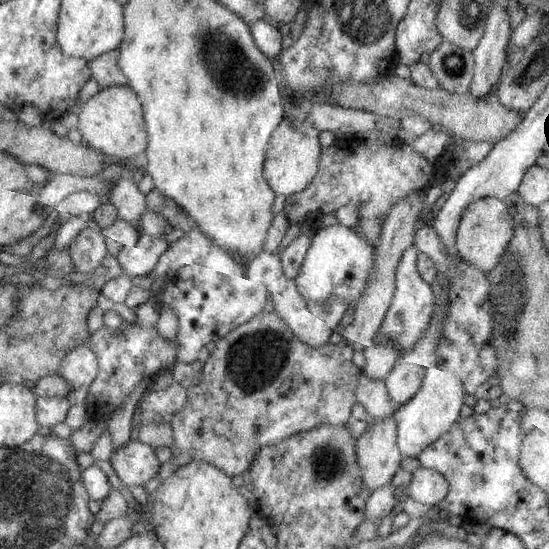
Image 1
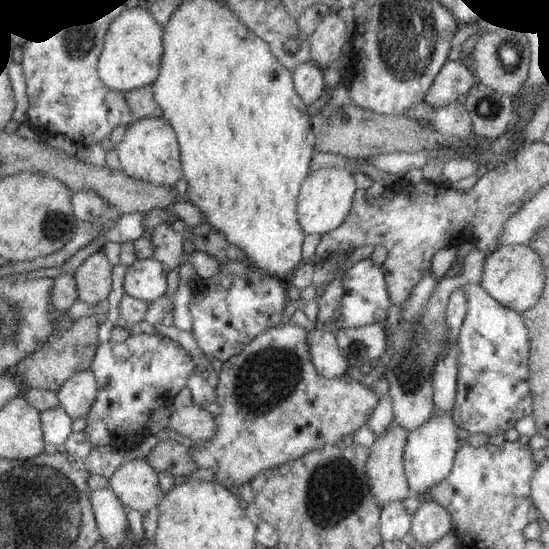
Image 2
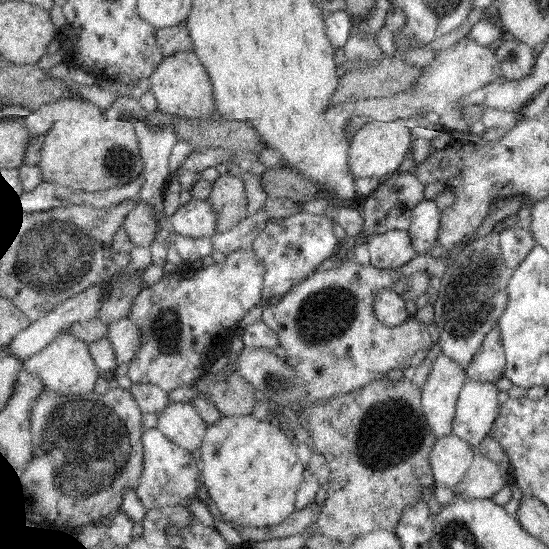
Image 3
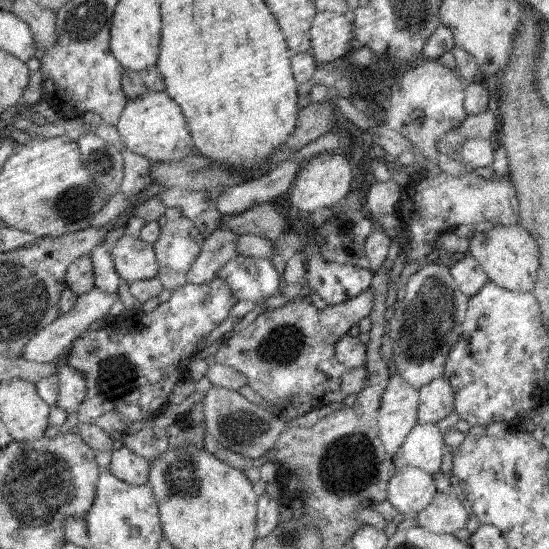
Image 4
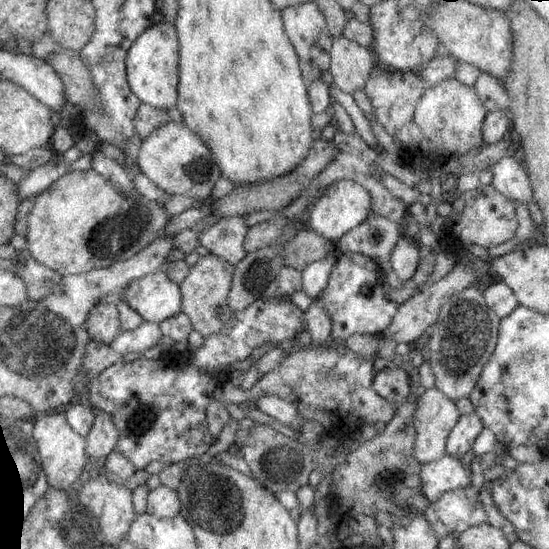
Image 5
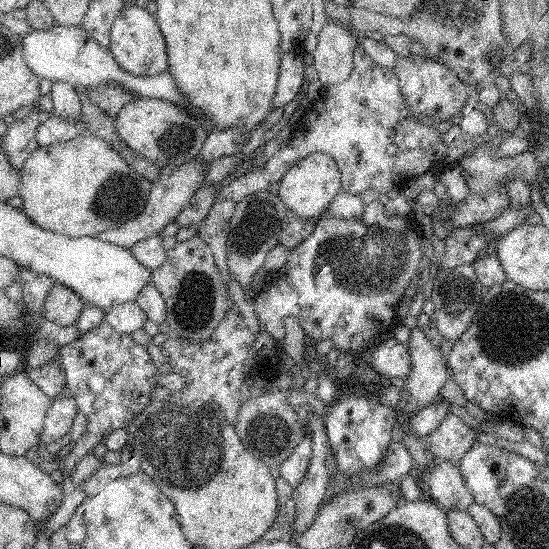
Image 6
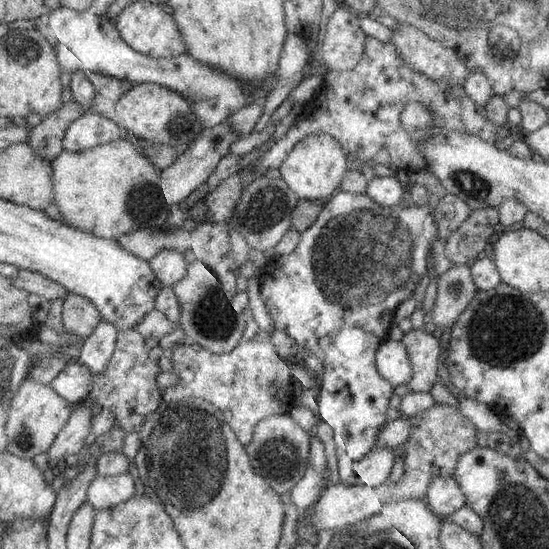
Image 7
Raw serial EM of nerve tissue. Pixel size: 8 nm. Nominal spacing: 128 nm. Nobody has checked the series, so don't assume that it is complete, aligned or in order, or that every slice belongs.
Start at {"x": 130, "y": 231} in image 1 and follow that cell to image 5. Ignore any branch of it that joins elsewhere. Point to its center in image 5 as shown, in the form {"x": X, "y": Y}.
{"x": 156, "y": 297}

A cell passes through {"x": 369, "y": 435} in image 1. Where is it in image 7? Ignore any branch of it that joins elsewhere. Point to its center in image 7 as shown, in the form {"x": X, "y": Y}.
{"x": 423, "y": 348}

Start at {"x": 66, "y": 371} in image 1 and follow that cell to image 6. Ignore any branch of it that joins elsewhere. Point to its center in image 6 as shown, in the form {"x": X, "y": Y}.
{"x": 59, "y": 421}

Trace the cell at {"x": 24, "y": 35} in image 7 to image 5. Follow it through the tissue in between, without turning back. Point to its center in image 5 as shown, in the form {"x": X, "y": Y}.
{"x": 11, "y": 121}

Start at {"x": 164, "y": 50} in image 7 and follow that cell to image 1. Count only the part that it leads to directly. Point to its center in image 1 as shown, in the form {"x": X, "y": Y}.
{"x": 90, "y": 24}

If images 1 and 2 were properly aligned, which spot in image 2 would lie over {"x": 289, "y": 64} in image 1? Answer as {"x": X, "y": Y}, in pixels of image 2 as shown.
{"x": 329, "y": 102}

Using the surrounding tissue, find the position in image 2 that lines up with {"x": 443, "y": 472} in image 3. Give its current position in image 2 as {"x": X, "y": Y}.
{"x": 398, "y": 527}

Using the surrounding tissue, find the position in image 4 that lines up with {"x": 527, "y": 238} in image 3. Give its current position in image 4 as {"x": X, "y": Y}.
{"x": 472, "y": 270}

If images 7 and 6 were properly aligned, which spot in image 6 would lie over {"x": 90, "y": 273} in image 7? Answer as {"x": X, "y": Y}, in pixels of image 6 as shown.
{"x": 72, "y": 268}

